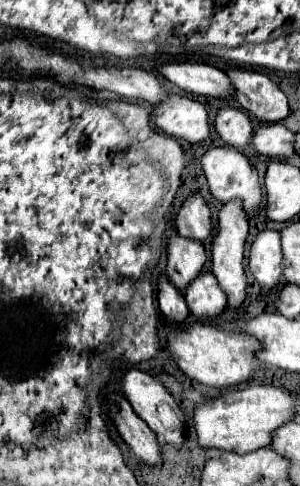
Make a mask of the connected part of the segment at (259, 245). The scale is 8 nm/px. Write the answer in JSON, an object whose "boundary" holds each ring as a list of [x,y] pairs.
{"boundary":[[[272,229],[260,231],[250,247],[248,267],[264,291],[272,291],[282,283],[282,249],[280,233]]]}

